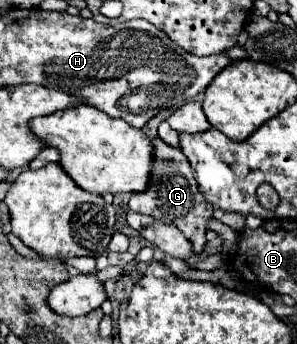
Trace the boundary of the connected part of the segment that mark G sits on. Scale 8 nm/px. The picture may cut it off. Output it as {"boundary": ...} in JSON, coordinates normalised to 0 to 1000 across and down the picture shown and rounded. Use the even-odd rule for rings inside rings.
{"boundary":[[[519,398],[512,422],[519,422],[519,462],[512,462],[505,538],[492,555],[451,561],[438,573],[431,608],[478,619],[478,625],[505,625],[525,642],[593,654],[633,695],[646,695],[660,735],[673,735],[680,718],[694,712],[687,683],[694,683],[700,648],[714,637],[714,602],[700,602],[700,590],[687,590],[687,573],[667,555],[667,538],[660,538],[660,520],[646,509],[646,485],[626,462],[626,451],[599,427],[552,416],[539,398]]]}

